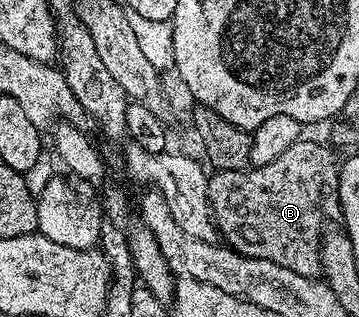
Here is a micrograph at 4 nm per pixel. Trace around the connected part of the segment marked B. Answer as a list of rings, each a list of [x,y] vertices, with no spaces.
[[[302,137],[294,145],[290,145],[290,149],[286,149],[286,153],[278,157],[278,161],[270,161],[270,165],[249,166],[242,171],[216,171],[208,180],[208,200],[212,210],[212,219],[220,231],[221,240],[240,255],[274,261],[274,265],[282,265],[282,269],[294,269],[294,273],[302,273],[302,277],[317,278],[320,275],[320,238],[323,237],[326,230],[324,222],[327,221],[328,215],[334,215],[334,217],[340,215],[340,167],[338,159],[336,163],[332,152],[334,151],[331,146],[323,147],[322,144],[315,143],[308,137]]]

